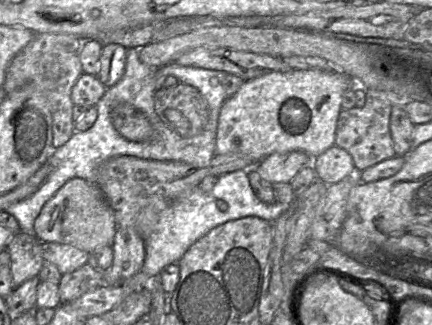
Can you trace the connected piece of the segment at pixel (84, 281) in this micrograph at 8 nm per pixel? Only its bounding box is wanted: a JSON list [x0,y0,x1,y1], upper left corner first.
[58,263,103,303]

